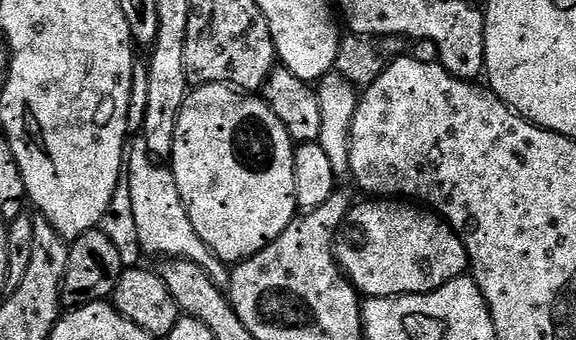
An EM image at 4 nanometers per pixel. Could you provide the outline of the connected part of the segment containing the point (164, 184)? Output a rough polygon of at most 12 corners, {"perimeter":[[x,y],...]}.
{"perimeter":[[133,139],[128,168],[138,242],[156,258],[229,265],[198,238],[171,167]]}

